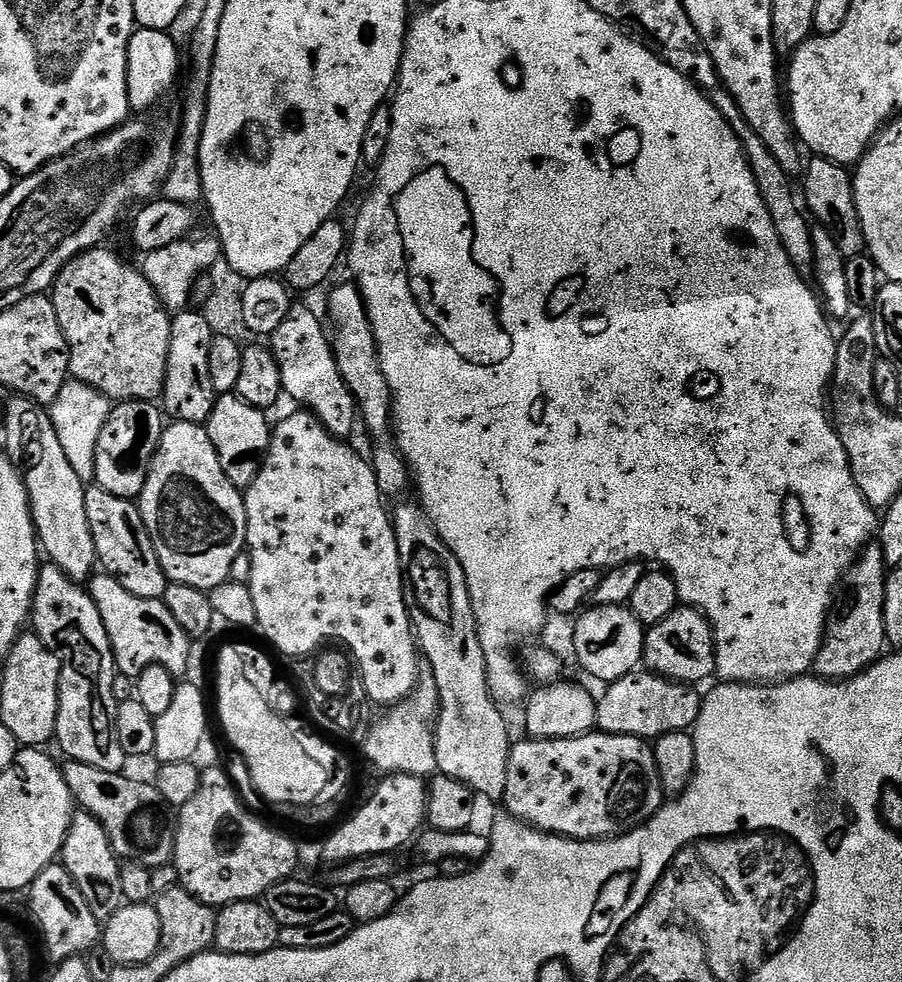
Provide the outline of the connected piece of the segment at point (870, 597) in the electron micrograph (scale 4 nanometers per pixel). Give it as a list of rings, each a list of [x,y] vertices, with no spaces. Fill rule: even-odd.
[[[869,543],[851,569],[850,580],[851,576],[848,597],[844,601],[841,599],[838,607],[829,615],[828,627],[824,630],[824,645],[818,650],[814,672],[822,680],[853,680],[886,652],[883,628],[886,565],[884,549],[879,543]]]

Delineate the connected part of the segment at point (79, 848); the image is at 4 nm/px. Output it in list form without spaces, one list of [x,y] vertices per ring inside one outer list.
[[[83,810],[73,815],[70,830],[66,834],[62,863],[70,878],[74,878],[78,890],[82,890],[82,898],[86,898],[94,918],[106,922],[118,909],[124,907],[126,901],[122,894],[120,873],[122,864],[110,846],[110,838],[98,818]]]

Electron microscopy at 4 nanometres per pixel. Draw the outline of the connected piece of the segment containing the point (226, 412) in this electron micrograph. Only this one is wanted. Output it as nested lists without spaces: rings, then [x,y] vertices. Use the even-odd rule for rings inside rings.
[[[235,394],[217,396],[216,405],[207,422],[210,442],[214,442],[214,450],[218,454],[218,462],[222,462],[222,470],[226,470],[226,478],[234,482],[234,486],[246,490],[258,478],[260,465],[264,463],[264,455],[272,441],[273,425],[268,424],[267,415],[258,408],[248,405],[242,397]]]

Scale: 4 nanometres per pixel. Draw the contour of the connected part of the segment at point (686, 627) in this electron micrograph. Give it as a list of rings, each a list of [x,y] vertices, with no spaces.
[[[678,606],[662,622],[651,625],[644,633],[643,667],[647,671],[655,672],[657,676],[665,676],[667,680],[674,680],[678,684],[700,686],[703,680],[716,676],[716,639],[712,633],[710,622],[696,608]]]

